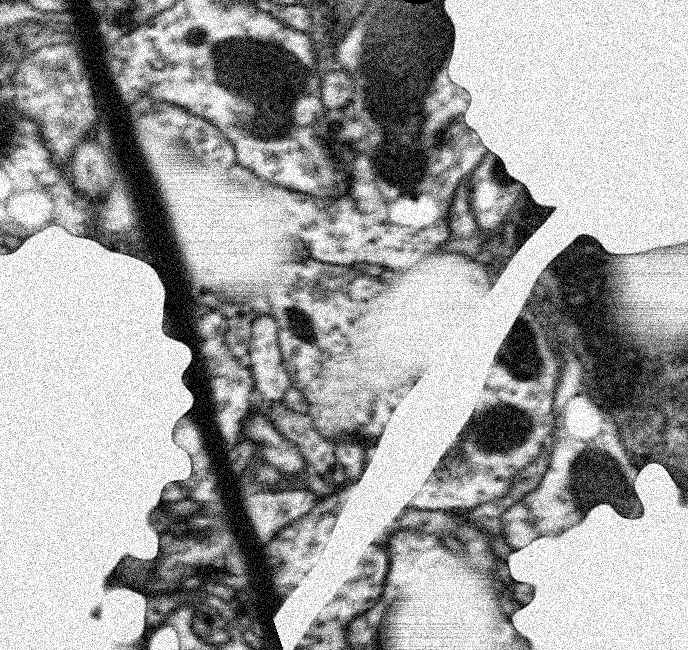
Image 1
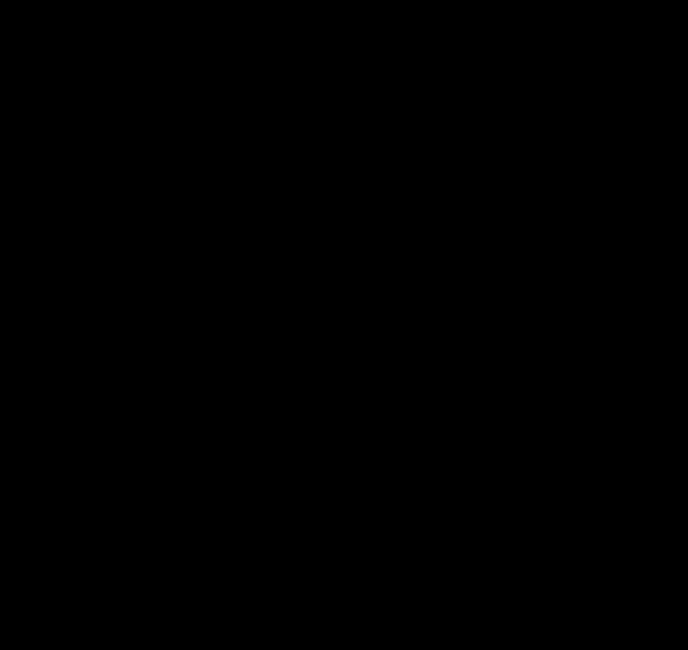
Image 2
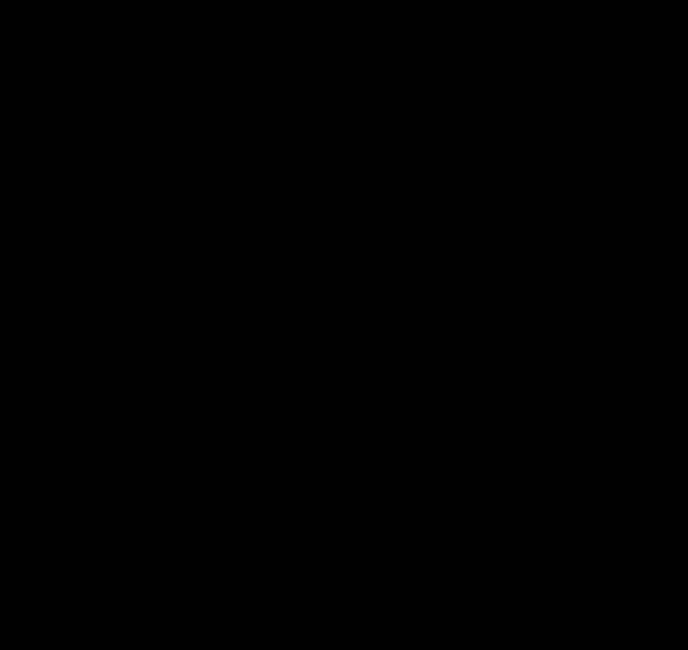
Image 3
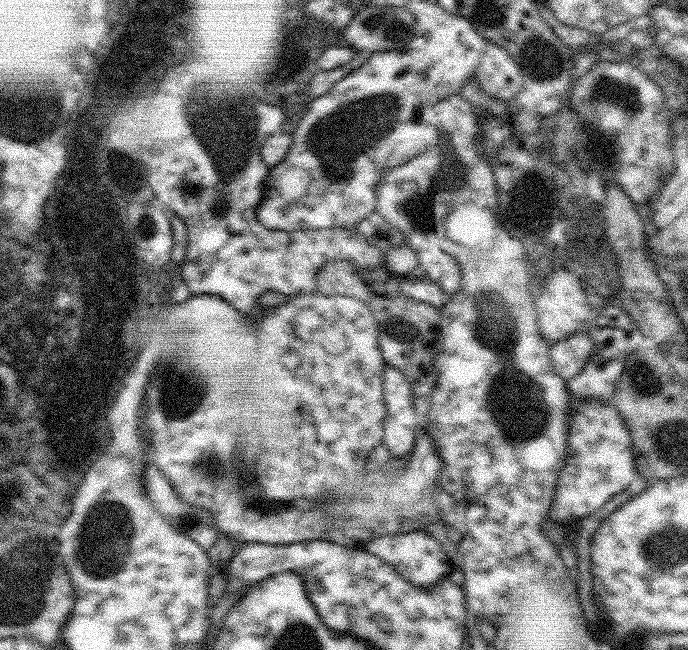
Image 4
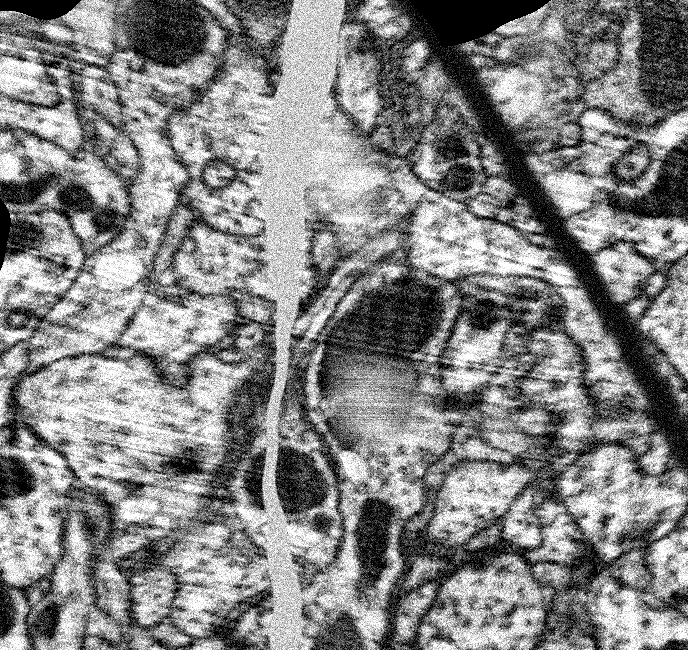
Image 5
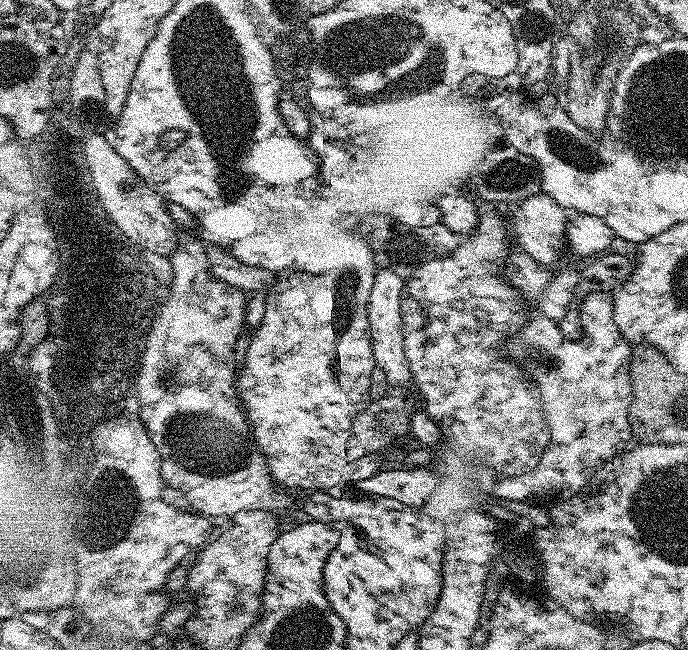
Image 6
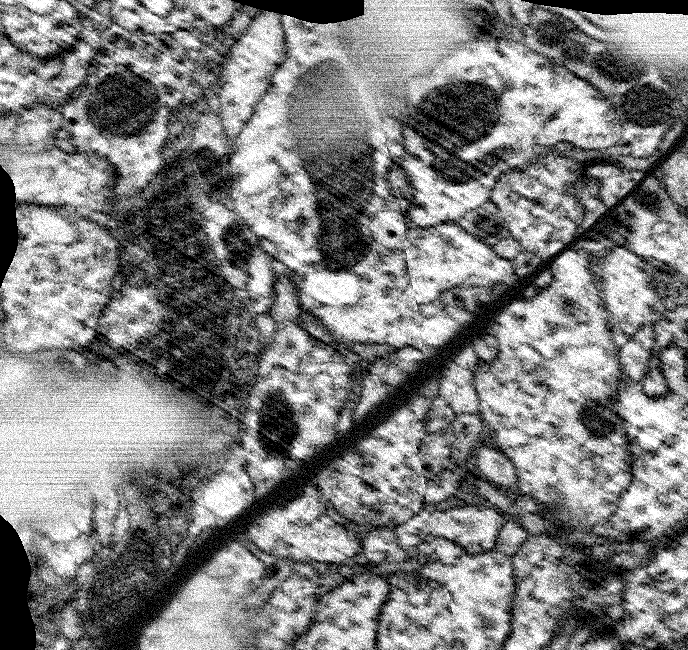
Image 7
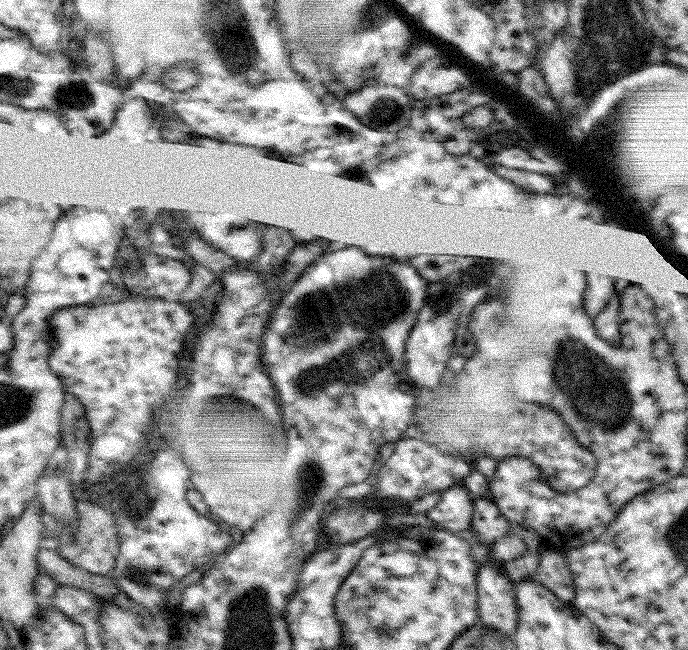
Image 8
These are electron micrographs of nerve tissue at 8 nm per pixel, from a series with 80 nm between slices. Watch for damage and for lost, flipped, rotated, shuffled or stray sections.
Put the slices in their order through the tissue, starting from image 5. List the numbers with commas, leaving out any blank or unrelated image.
5, 8, 6, 7, 1, 4

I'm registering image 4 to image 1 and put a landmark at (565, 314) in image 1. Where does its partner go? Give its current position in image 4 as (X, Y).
(126, 365)

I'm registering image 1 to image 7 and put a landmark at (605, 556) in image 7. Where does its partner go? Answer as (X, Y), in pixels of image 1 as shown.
(192, 520)

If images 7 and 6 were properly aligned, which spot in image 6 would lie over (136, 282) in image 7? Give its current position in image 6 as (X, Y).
(25, 228)

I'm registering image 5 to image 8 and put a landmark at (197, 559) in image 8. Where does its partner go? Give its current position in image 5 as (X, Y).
(253, 589)

